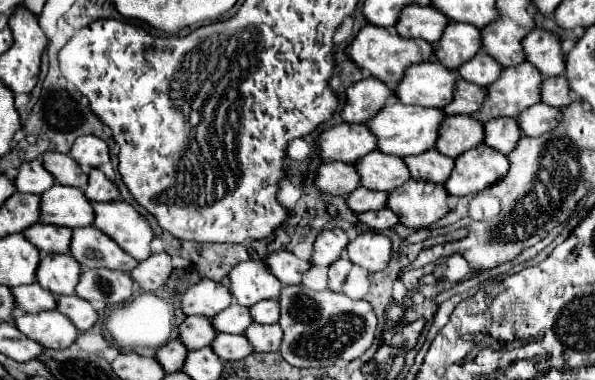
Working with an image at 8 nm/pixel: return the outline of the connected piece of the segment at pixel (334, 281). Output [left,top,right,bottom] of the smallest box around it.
[328,255,352,291]

